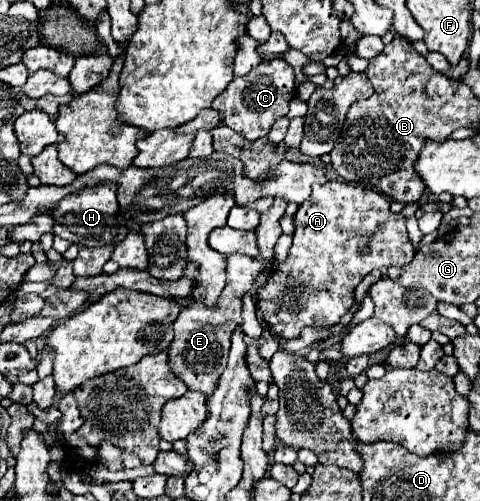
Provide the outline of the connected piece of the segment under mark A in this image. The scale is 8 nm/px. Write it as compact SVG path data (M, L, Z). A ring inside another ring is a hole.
M345 182L315 184L309 200L305 200L295 214L293 246L289 248L287 260L273 268L269 282L265 284L267 288L273 286L273 290L279 290L279 300L275 304L277 314L267 312L269 302L265 304L263 286L263 290L257 290L255 294L257 316L271 326L271 334L285 340L299 338L305 326L331 328L351 308L357 284L371 270L405 266L413 260L415 252L403 214L393 214L389 210L389 200L383 194ZM285 296L295 300L291 308L281 304Z

